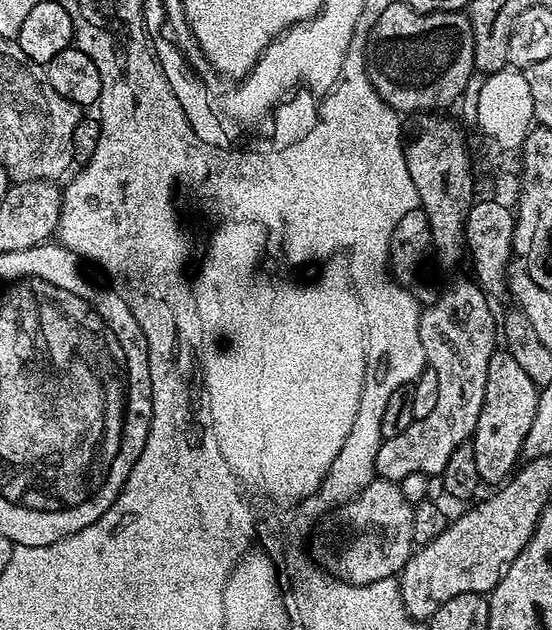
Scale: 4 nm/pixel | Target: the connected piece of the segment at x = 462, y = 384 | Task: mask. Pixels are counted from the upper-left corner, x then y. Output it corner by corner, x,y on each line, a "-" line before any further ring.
475,280
456,281
433,305
425,304
420,314
418,335
422,339
422,351
427,368
438,375
438,404
430,410
430,415
413,419
410,427
402,435
381,440
376,456
376,477
385,481
400,482
406,475
426,473
439,475
444,472
446,459
454,455
454,447
469,440
476,430
478,415
482,411
482,399
486,395
486,370
490,368
490,359
497,352
498,321
492,318
492,309
488,306
489,294
480,288

